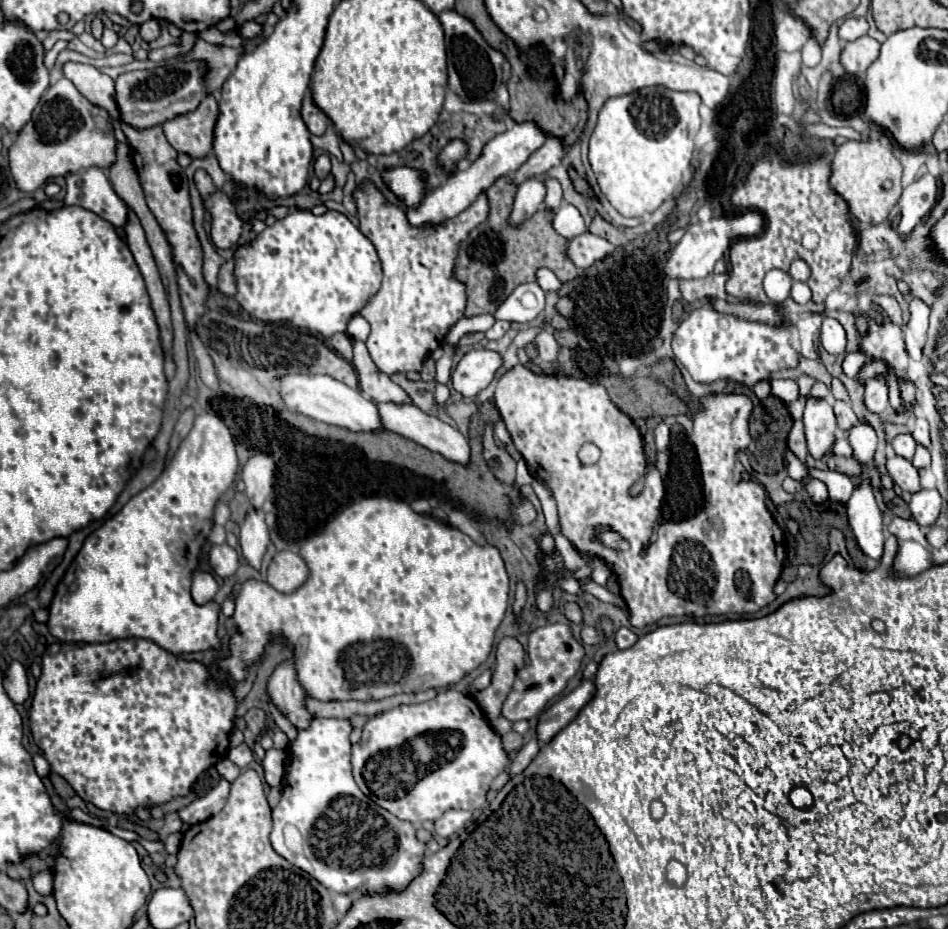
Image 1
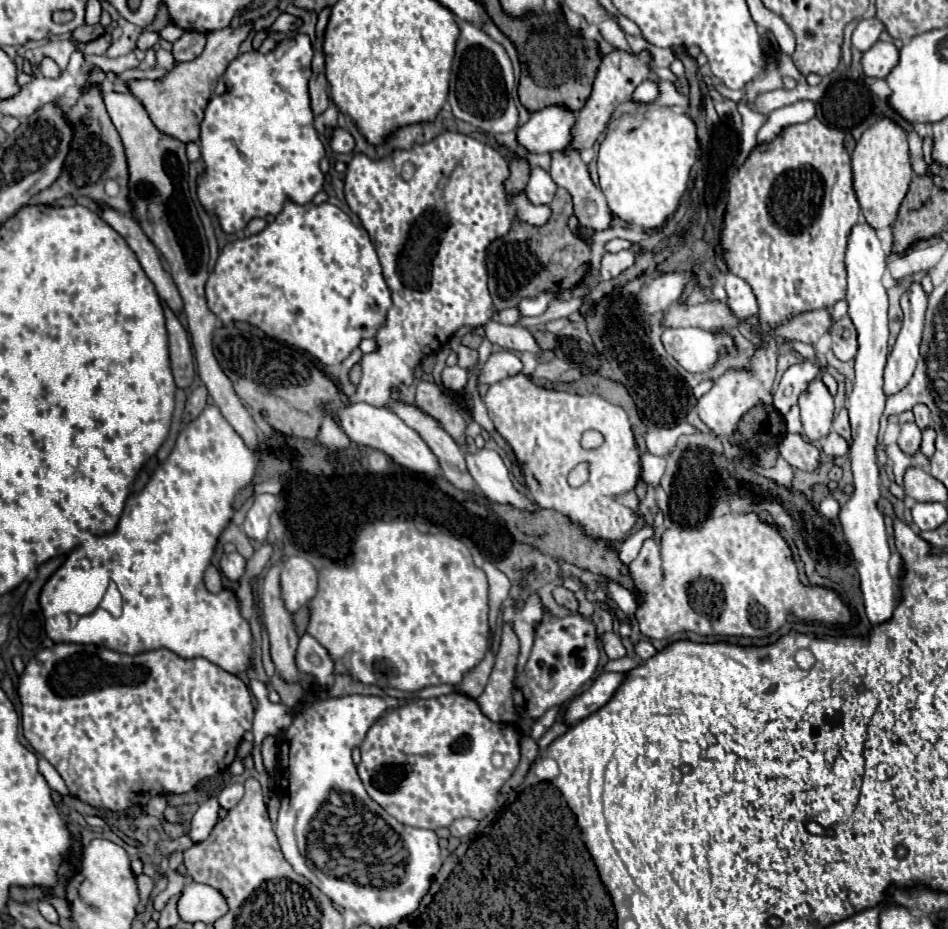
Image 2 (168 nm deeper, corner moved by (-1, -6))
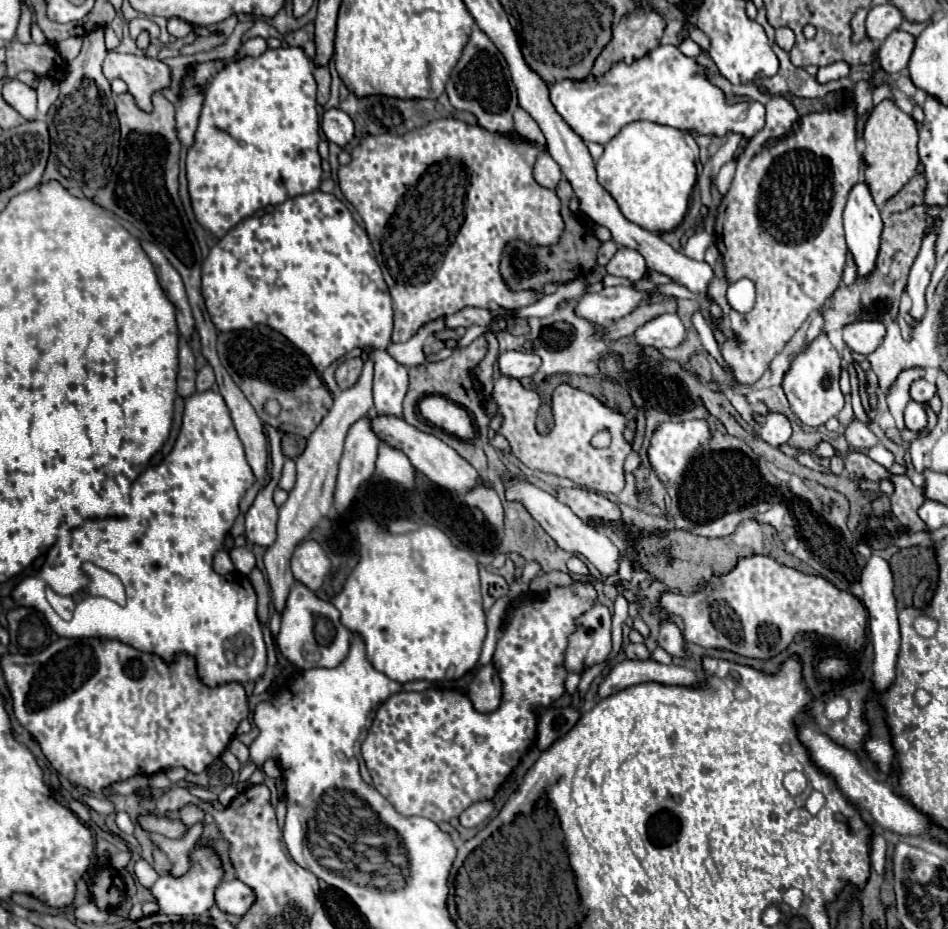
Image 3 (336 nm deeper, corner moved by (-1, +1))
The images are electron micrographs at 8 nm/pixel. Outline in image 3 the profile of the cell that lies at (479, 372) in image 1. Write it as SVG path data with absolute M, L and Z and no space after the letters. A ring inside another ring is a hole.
M506 351L498 357L498 367L502 375L522 379L532 377L540 367L540 357L534 353L522 353L522 351Z

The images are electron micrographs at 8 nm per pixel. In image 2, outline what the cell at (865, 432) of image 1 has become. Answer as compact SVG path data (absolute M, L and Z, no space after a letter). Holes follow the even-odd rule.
M856 224L852 228L848 250L846 250L846 270L848 270L848 316L858 332L858 354L856 354L856 380L854 390L848 396L848 412L852 426L852 446L850 462L854 472L854 492L850 500L840 510L840 524L844 528L846 542L852 550L860 574L860 586L864 594L866 616L872 624L886 622L896 606L896 584L888 572L890 546L884 528L884 516L878 510L880 500L880 470L876 460L878 446L878 426L884 412L886 396L882 392L882 370L888 356L888 296L882 286L882 274L886 270L886 254L876 232L868 224Z

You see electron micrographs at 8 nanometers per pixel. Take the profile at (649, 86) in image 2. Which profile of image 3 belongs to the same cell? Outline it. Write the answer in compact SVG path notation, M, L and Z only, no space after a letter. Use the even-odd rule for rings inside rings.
M658 45L632 63L618 61L598 77L590 73L580 81L556 81L550 85L550 99L564 121L584 141L600 145L606 145L624 125L634 121L652 121L690 131L692 135L724 137L738 133L750 139L764 127L766 117L766 107L758 101L730 105L724 91L708 79L708 69L674 45Z

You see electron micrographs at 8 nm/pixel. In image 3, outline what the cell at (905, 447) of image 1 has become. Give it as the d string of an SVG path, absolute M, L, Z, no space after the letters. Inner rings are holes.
M910 401L904 411L904 421L910 431L922 431L926 427L926 407L918 401Z

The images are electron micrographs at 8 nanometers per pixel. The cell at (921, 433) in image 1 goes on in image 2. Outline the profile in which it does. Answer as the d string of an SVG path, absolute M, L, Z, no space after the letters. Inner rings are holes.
M916 404L916 406L912 408L912 412L914 412L914 422L916 422L916 426L924 432L924 430L930 426L930 410L928 410L924 404Z

